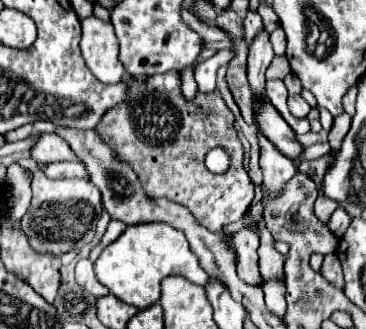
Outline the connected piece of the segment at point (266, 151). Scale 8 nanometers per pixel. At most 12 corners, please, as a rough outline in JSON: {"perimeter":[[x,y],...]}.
{"perimeter":[[263,135],[261,169],[267,199],[297,173]]}

